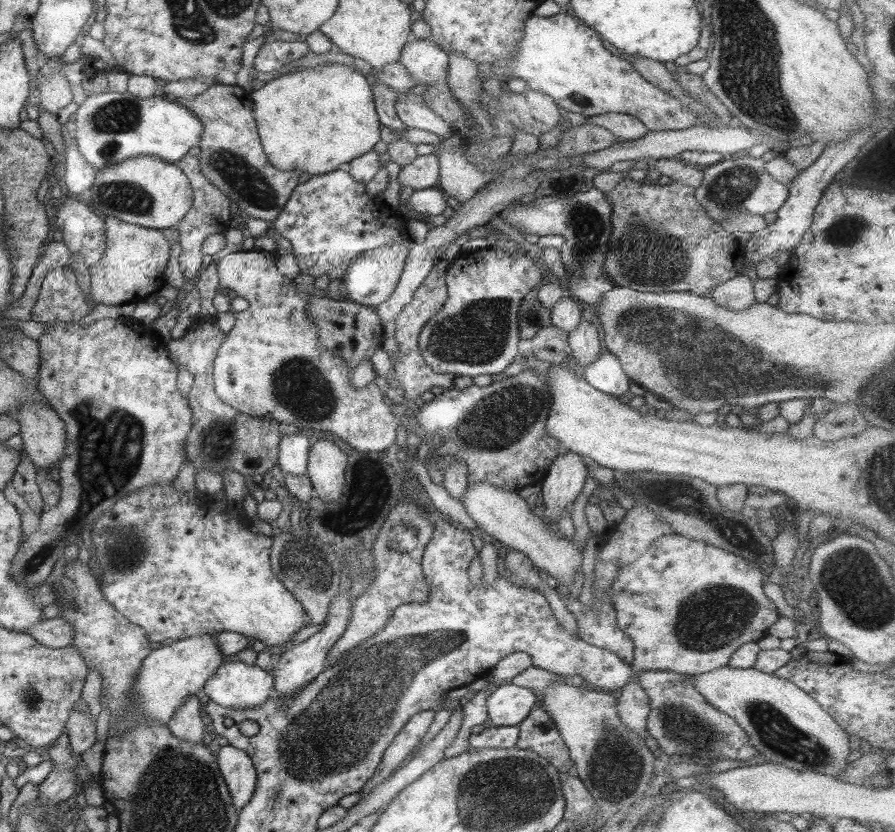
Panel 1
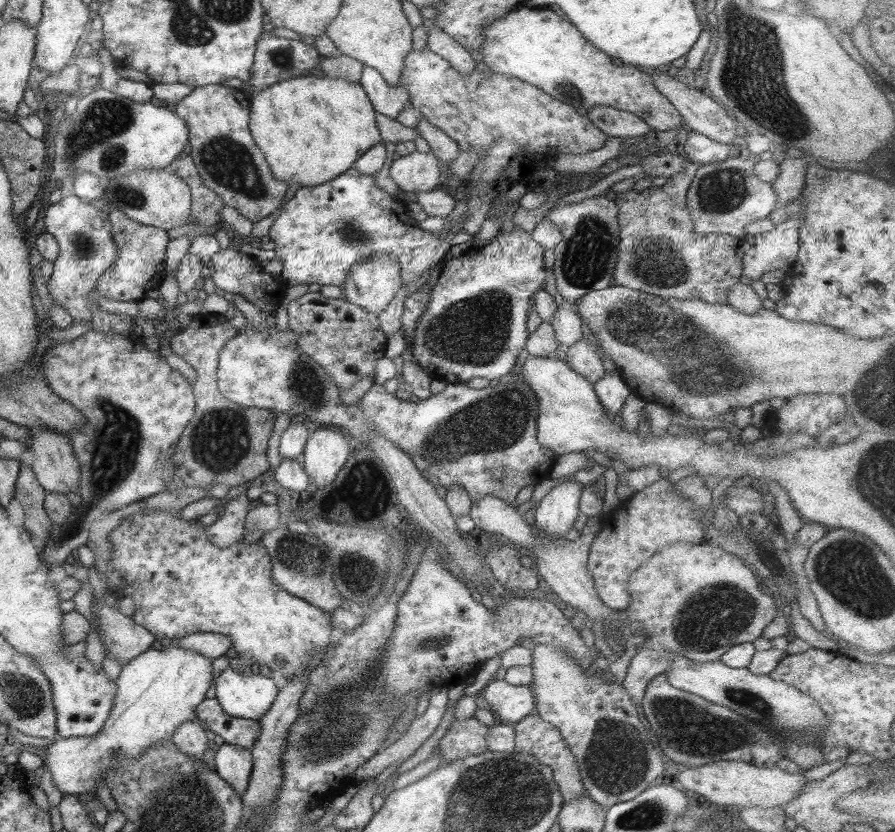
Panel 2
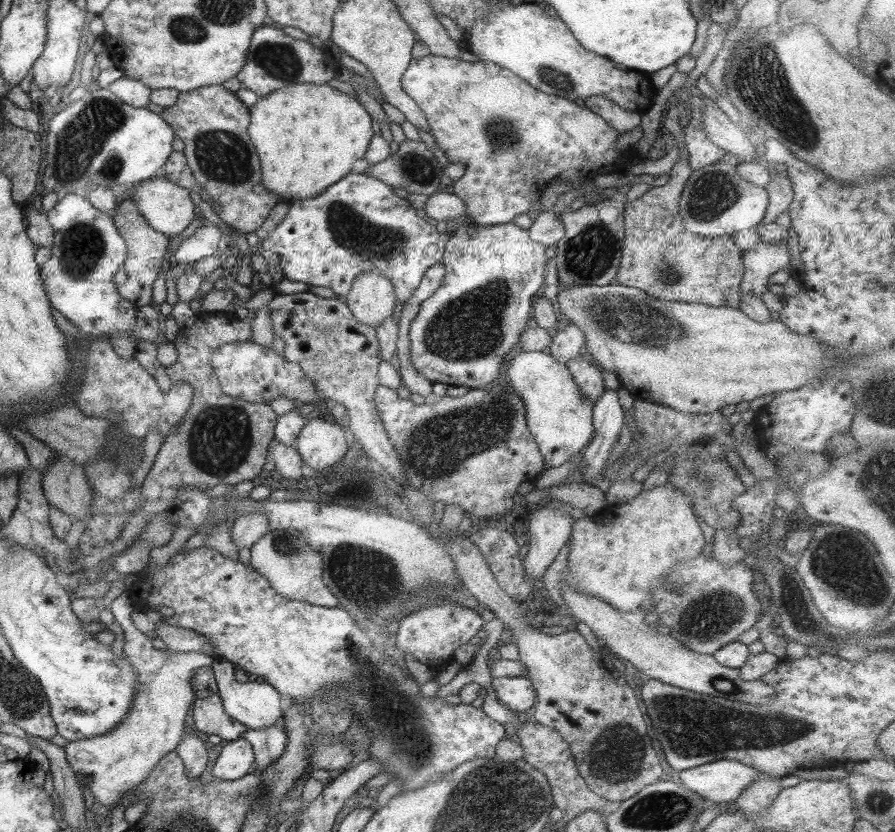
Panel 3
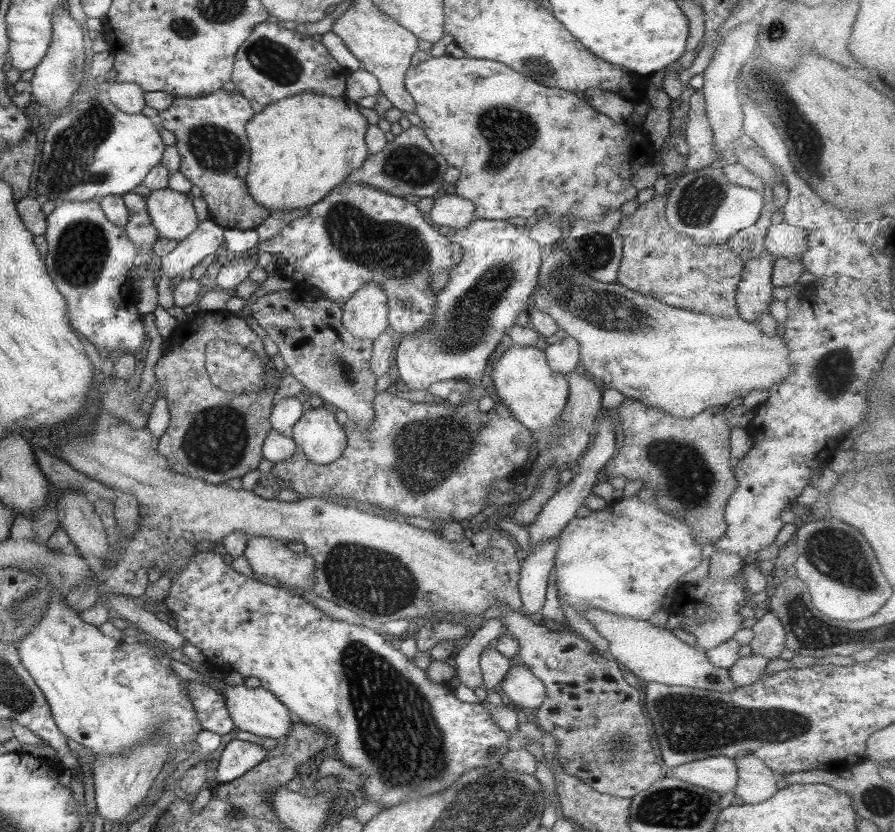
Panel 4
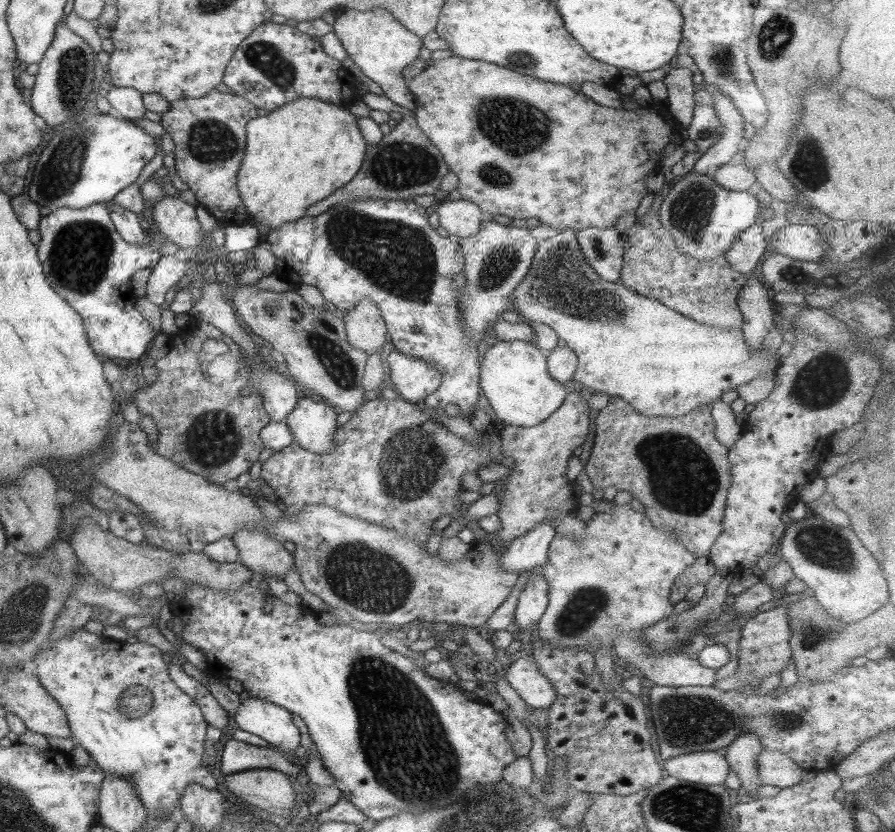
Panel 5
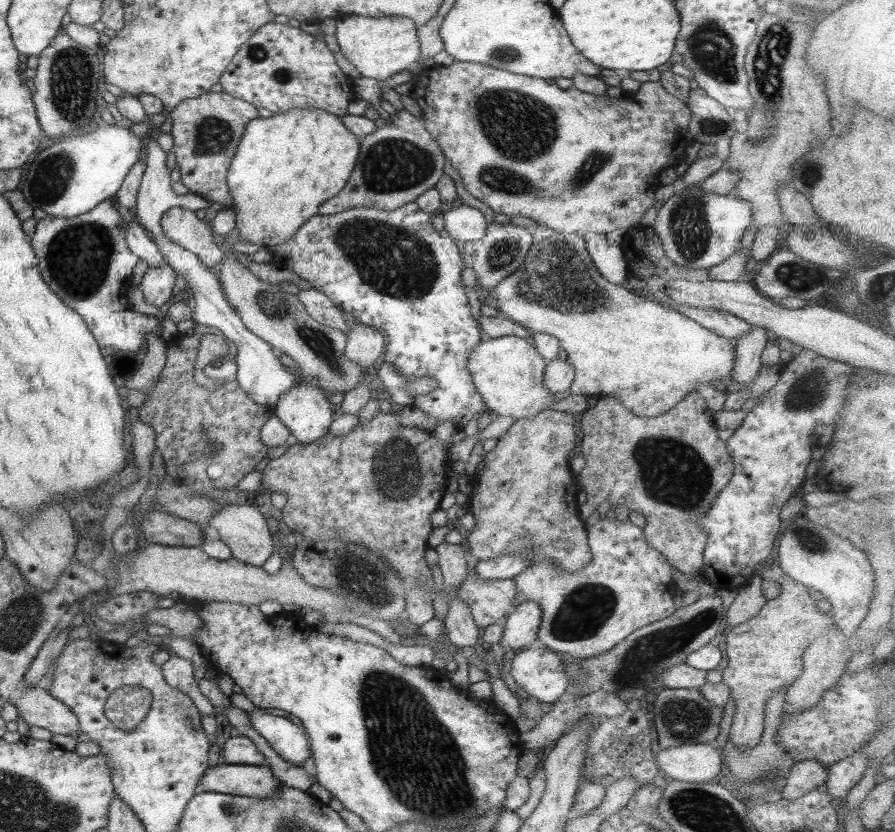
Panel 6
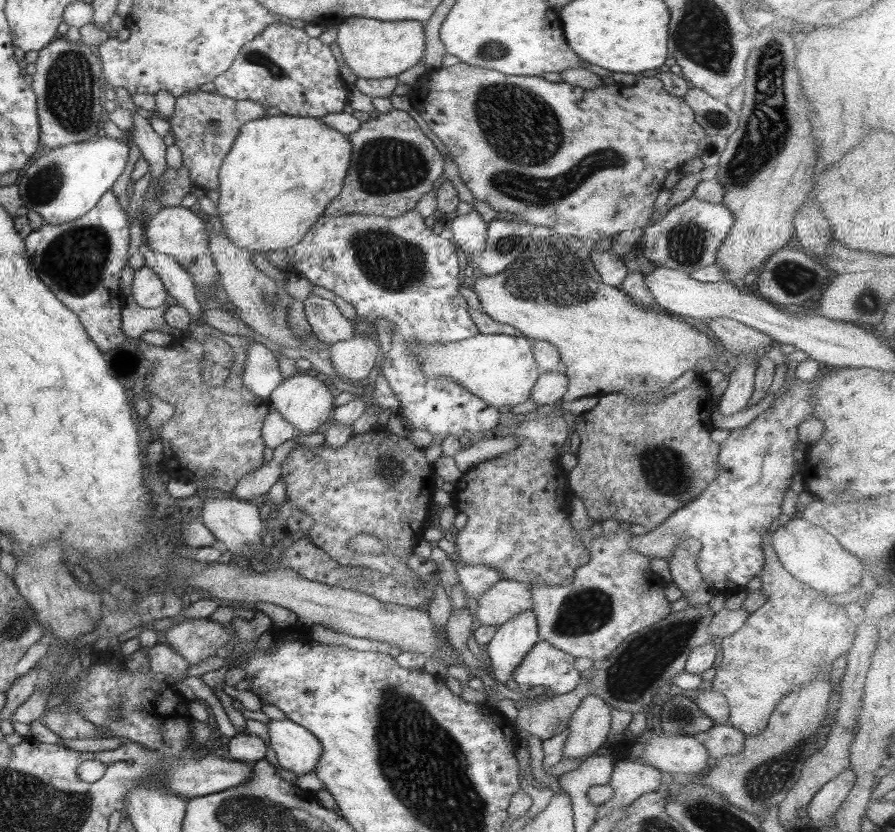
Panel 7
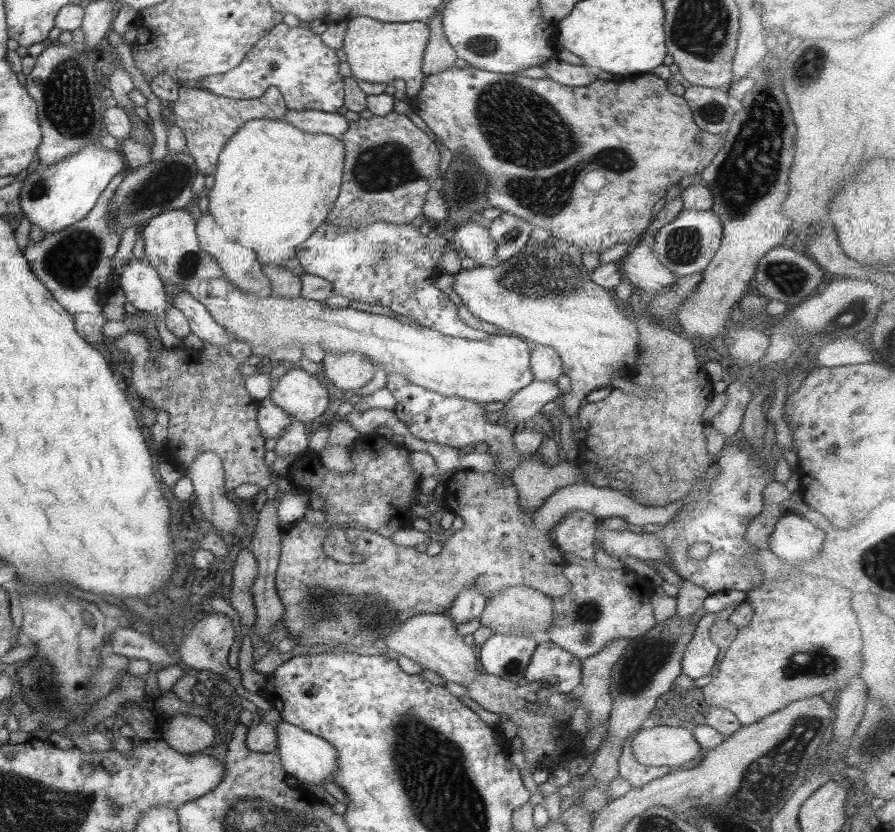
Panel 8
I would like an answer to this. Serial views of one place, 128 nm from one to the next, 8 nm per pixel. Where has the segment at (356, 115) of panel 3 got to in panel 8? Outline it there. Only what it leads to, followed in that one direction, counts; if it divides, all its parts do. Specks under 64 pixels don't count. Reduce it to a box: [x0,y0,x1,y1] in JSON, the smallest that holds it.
[208,119,343,267]

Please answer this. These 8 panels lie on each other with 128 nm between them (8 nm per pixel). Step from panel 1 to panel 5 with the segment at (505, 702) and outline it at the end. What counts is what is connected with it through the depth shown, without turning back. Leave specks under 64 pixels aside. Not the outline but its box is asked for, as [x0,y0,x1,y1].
[504,654,555,709]

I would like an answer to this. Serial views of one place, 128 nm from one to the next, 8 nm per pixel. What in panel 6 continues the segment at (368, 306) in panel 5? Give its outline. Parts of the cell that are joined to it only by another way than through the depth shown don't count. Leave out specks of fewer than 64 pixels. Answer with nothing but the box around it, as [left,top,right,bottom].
[344,324,386,374]

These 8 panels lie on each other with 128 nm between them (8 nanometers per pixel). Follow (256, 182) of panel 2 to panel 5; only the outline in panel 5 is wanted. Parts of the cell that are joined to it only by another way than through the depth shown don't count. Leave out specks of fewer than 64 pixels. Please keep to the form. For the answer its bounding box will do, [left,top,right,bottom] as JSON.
[160,89,259,226]

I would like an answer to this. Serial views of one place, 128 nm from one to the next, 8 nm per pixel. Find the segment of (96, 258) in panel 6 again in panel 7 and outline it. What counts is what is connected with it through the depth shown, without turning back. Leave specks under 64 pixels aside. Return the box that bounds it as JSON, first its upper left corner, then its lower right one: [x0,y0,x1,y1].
[23,188,129,352]

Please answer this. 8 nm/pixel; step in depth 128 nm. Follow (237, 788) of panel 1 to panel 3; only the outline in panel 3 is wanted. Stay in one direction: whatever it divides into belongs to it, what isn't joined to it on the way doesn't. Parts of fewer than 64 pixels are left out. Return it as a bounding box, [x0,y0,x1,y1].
[211,737,253,782]

